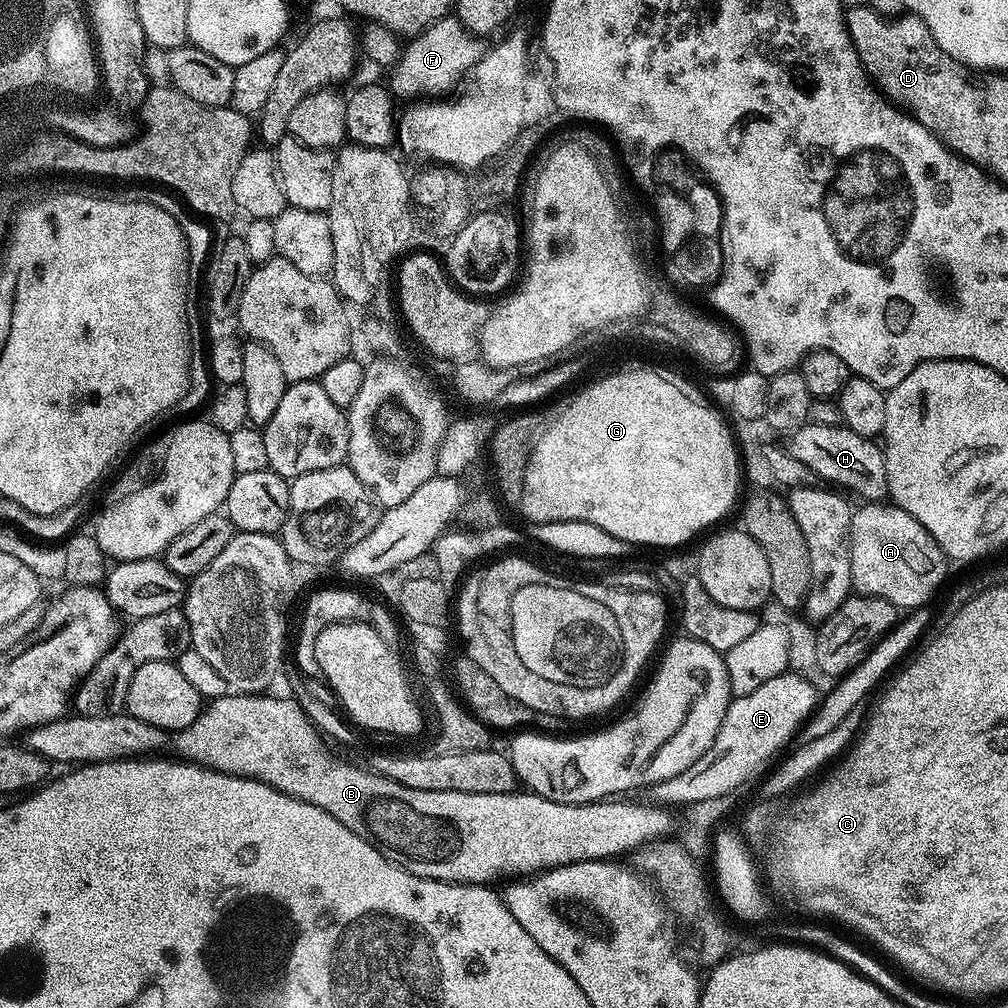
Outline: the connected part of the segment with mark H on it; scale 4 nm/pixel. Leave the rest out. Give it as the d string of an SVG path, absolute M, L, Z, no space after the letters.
M809 422L797 428L787 440L786 450L789 454L798 458L798 462L806 462L806 466L810 466L810 470L814 470L821 481L829 480L829 485L840 490L849 488L857 492L861 496L859 499L864 502L880 502L888 496L884 450L875 439L854 434L854 430L839 424Z

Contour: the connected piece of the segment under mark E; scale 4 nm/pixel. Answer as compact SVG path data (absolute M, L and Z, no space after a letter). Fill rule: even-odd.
M789 670L778 678L770 678L770 682L762 682L754 694L733 698L728 704L722 726L718 726L718 734L710 750L706 750L706 754L702 754L694 766L682 770L682 774L674 774L674 778L666 778L666 782L651 785L651 803L656 806L685 806L703 802L736 792L747 780L754 779L763 770L764 763L787 740L789 742L795 737L800 726L817 707L815 686L806 677L795 676L794 672Z

